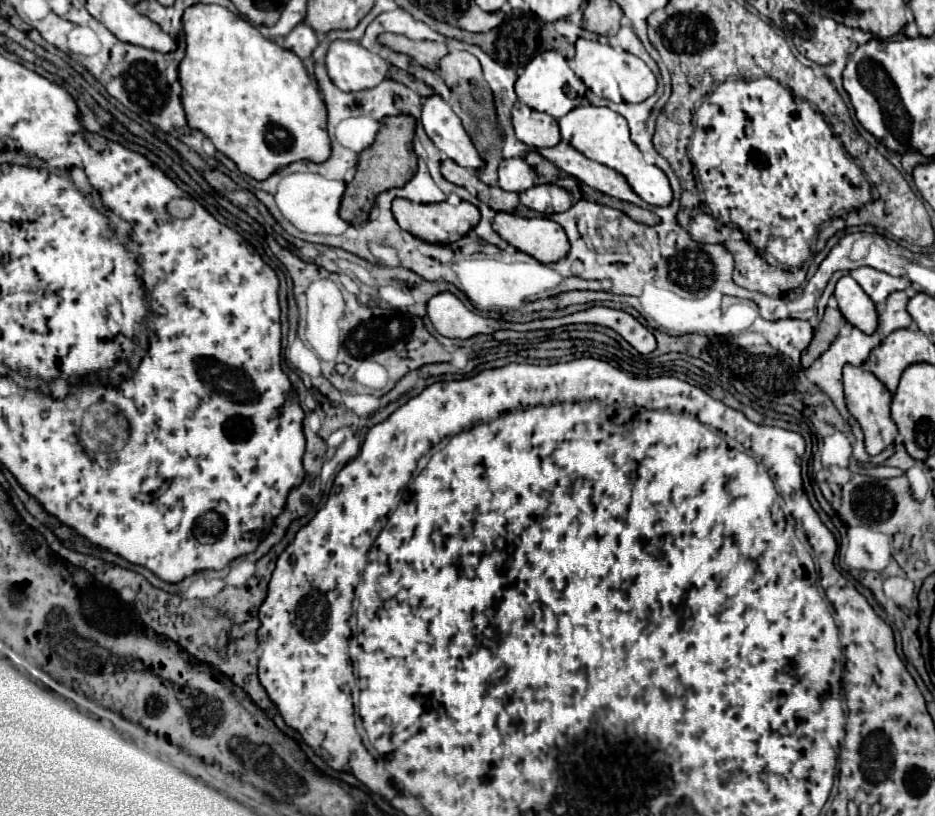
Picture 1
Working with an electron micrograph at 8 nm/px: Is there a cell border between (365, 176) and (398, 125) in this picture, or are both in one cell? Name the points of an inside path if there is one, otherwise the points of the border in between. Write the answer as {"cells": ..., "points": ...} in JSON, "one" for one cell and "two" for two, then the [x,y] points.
{"cells":"one","points":[[393,149]]}

